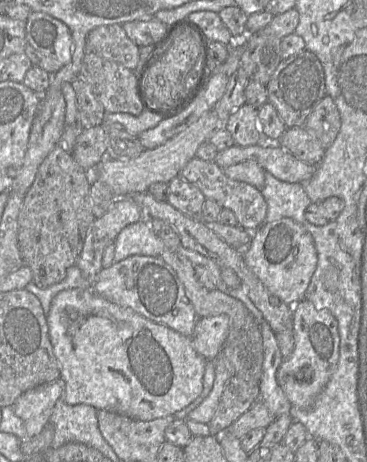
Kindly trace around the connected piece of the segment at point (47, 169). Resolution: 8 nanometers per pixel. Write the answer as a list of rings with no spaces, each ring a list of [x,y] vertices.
[[[57,145],[39,166],[33,184],[24,195],[18,215],[18,245],[23,264],[31,269],[32,281],[39,288],[47,288],[61,282],[66,277],[67,269],[76,264],[87,231],[95,220],[90,196],[92,183],[91,174],[75,161],[71,152]]]

